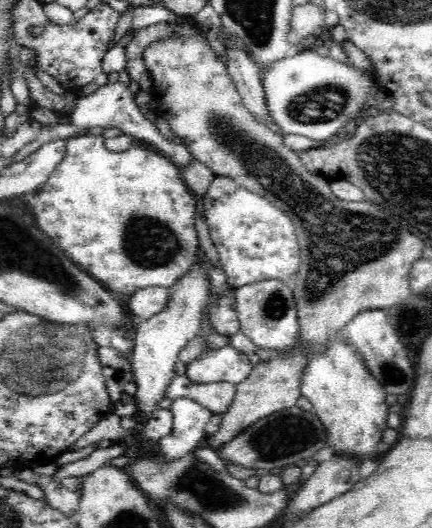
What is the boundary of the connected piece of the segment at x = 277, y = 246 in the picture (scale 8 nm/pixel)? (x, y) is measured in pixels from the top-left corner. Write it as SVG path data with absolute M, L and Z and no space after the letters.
M215 176L210 189L203 199L205 209L205 219L209 227L210 238L216 246L221 267L226 272L226 277L230 286L239 288L243 285L256 283L269 279L290 281L294 278L301 265L301 252L296 238L296 230L288 214L276 207L265 197L256 195L244 189L232 178L226 176Z

